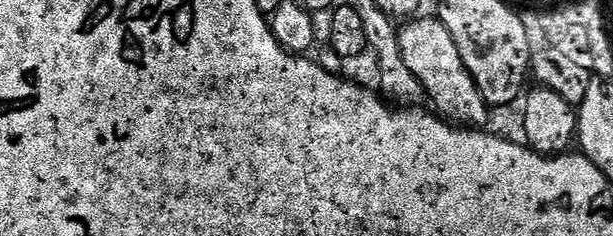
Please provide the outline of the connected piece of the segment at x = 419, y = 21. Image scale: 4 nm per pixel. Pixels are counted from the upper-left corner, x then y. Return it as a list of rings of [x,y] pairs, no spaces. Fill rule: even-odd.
[[[413,17],[399,27],[402,60],[406,60],[406,68],[414,72],[423,93],[426,98],[428,94],[429,100],[433,102],[431,105],[441,118],[452,124],[463,124],[468,128],[487,127],[490,108],[478,92],[476,81],[462,64],[462,56],[458,56],[458,48],[454,45],[454,36],[446,32],[446,24],[442,24],[439,17],[424,17]]]

